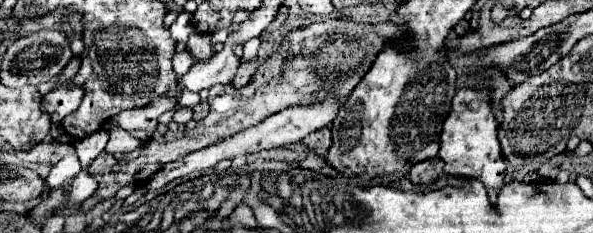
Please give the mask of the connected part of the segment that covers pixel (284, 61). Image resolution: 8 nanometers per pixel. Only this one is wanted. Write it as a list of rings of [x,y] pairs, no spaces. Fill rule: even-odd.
[[[326,19],[322,23],[312,23],[308,27],[296,29],[284,37],[278,53],[272,53],[254,73],[248,85],[236,89],[232,85],[214,85],[210,87],[208,105],[210,113],[202,119],[194,129],[186,131],[166,131],[166,141],[156,145],[148,141],[138,159],[132,161],[118,161],[114,155],[102,151],[104,155],[96,157],[90,165],[90,175],[98,181],[96,195],[100,201],[106,201],[116,195],[116,191],[124,185],[140,187],[150,175],[160,171],[166,163],[180,159],[194,149],[202,149],[212,145],[228,135],[234,135],[250,125],[258,125],[266,117],[294,105],[314,105],[326,101],[328,97],[346,99],[354,87],[362,81],[366,71],[370,69],[374,57],[378,55],[380,47],[394,39],[402,39],[406,31],[396,23],[378,23],[378,25],[364,25],[354,23],[348,19]]]

